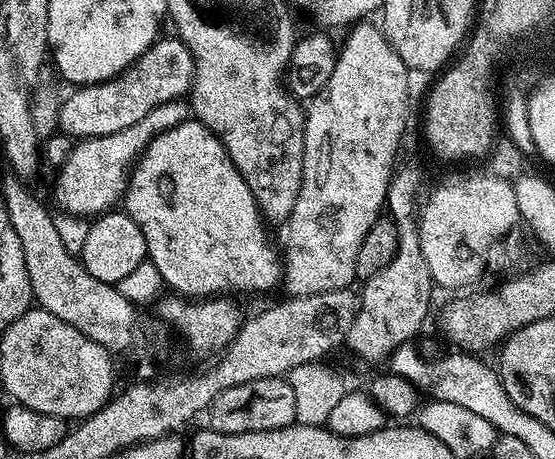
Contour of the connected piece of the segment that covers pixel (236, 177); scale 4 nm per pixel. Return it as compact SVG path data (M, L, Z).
M191 118L184 121L180 126L176 126L172 130L168 130L164 134L160 135L146 148L145 152L142 154L140 161L135 165L135 170L132 174L130 180L130 187L127 189L125 197L124 197L124 211L126 215L131 216L136 223L140 226L140 230L144 234L144 242L146 243L146 255L148 257L149 263L152 263L156 266L156 270L160 270L160 278L162 279L163 285L167 289L175 288L177 295L182 298L218 298L223 294L228 294L224 292L266 292L269 288L279 287L280 281L284 276L284 264L280 259L280 252L274 249L274 244L270 241L270 236L266 233L266 226L268 226L267 221L264 219L264 215L261 209L258 208L258 203L256 202L256 198L252 194L252 190L248 190L248 182L244 182L244 178L240 174L240 170L236 170L236 166L232 162L232 158L228 158L228 150L224 150L224 146L219 142L216 138L216 134L212 134L212 130L208 130L197 120L196 118Z

